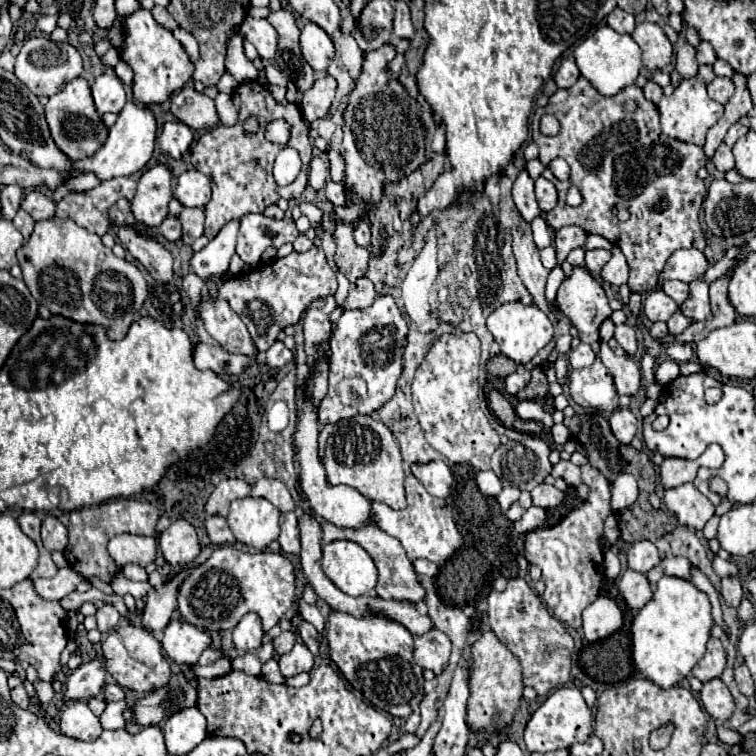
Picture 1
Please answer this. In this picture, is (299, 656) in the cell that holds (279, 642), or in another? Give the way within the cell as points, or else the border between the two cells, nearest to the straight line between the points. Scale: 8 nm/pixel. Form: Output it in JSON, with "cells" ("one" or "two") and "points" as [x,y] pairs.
{"cells":"two","points":[[281,656],[285,655],[286,653],[289,653],[299,640]]}

